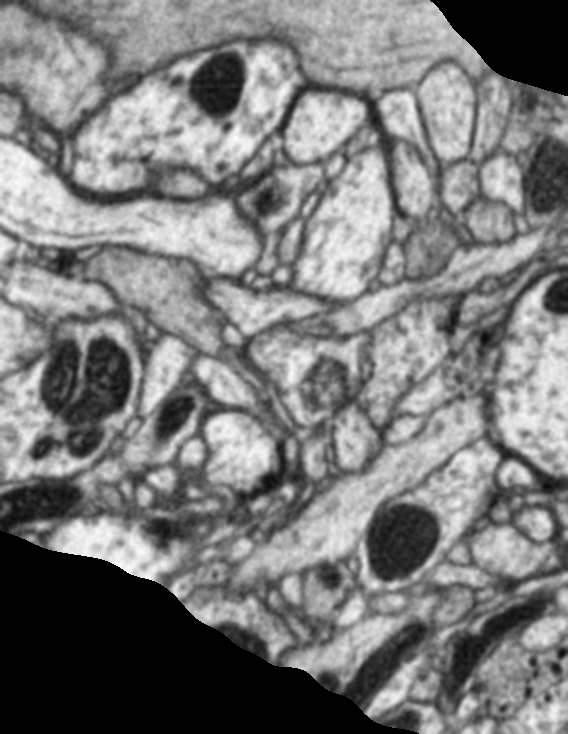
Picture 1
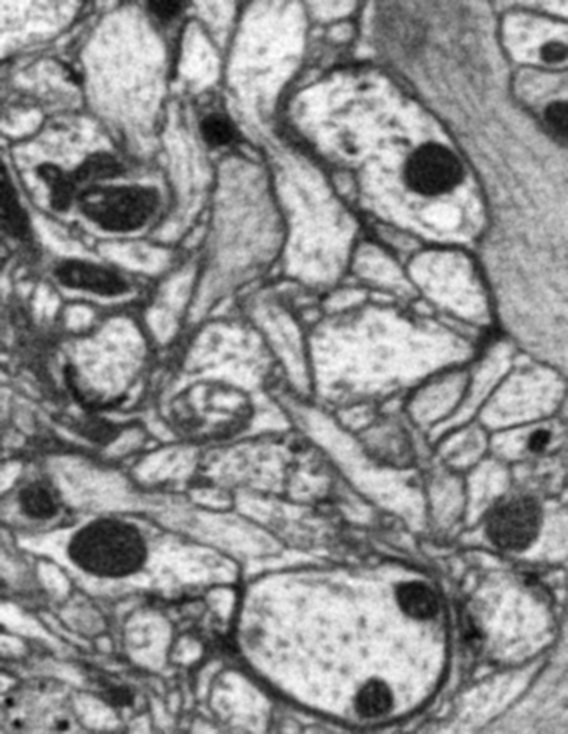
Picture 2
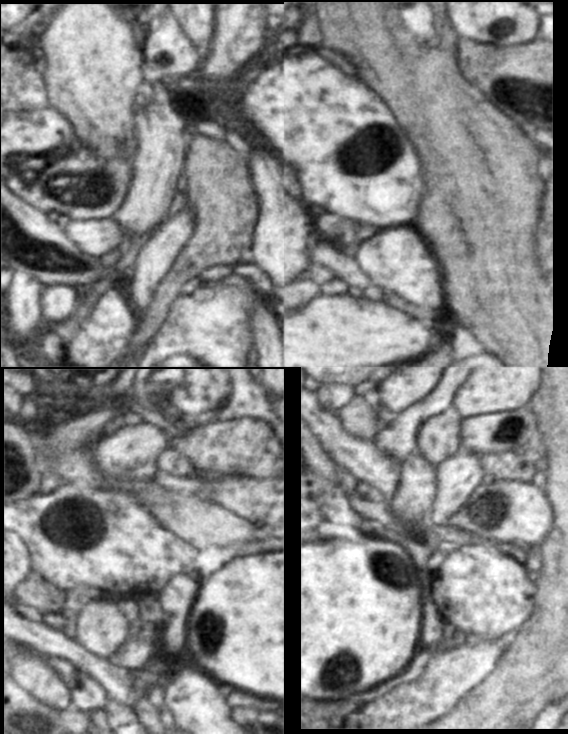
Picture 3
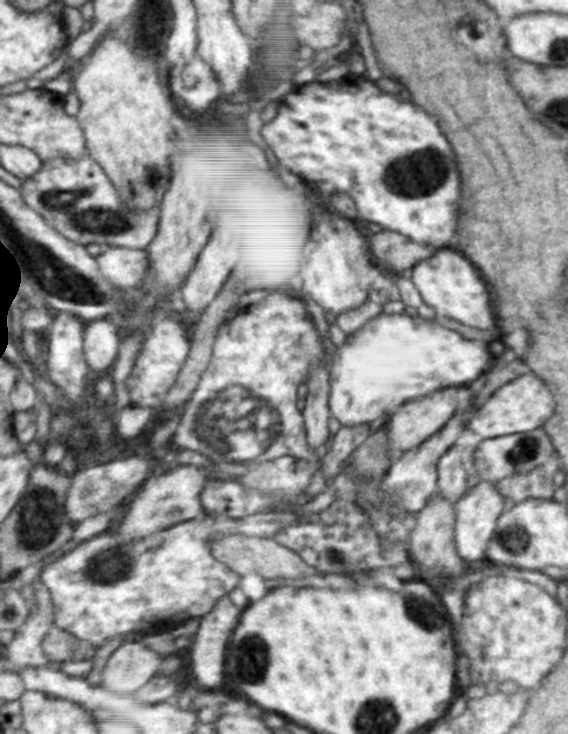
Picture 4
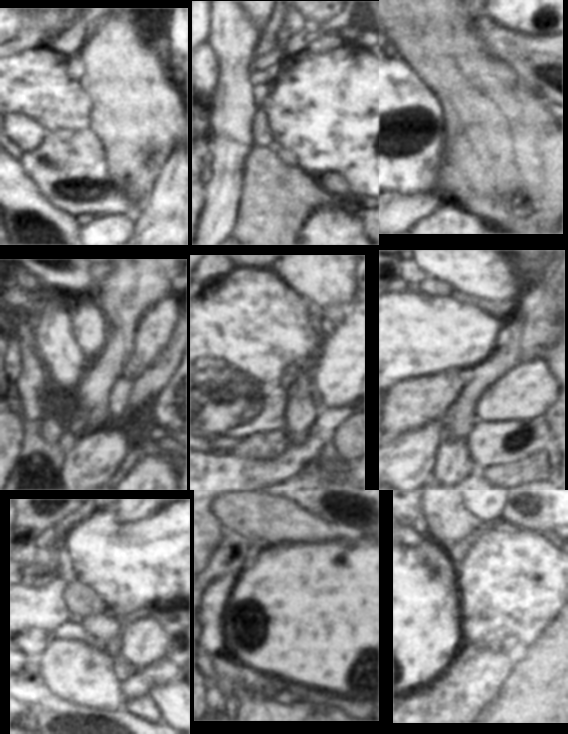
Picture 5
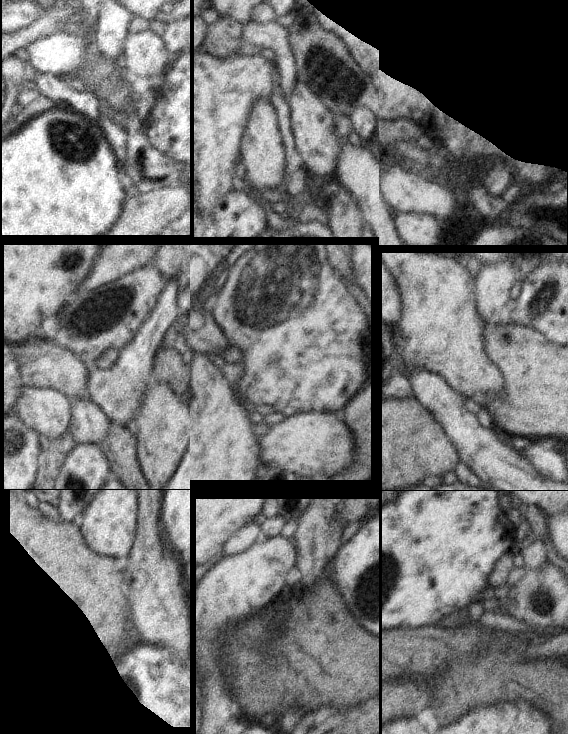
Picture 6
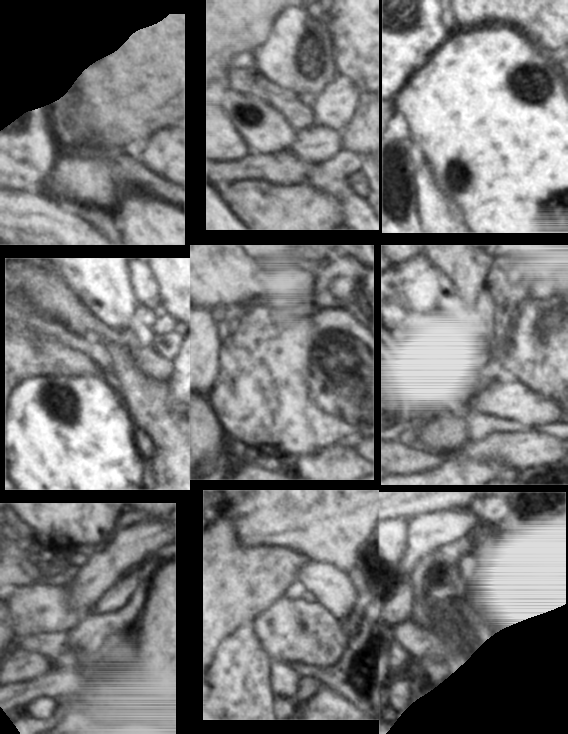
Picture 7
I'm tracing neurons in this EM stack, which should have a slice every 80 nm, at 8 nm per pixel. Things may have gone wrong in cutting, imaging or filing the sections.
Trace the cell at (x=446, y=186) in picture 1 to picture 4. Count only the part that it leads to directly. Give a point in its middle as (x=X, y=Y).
(x=456, y=474)

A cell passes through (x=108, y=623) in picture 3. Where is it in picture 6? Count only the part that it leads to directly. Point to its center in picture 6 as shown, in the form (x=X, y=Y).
(x=144, y=52)

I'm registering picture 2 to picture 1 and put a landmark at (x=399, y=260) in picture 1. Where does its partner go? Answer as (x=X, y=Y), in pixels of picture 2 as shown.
(x=367, y=415)

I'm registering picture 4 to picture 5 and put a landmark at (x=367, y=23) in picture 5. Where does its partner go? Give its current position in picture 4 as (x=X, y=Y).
(x=371, y=59)

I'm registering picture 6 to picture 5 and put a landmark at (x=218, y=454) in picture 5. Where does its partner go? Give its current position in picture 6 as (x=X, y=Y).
(x=227, y=251)

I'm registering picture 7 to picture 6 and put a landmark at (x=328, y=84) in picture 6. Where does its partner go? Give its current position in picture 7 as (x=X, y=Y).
(x=537, y=479)

